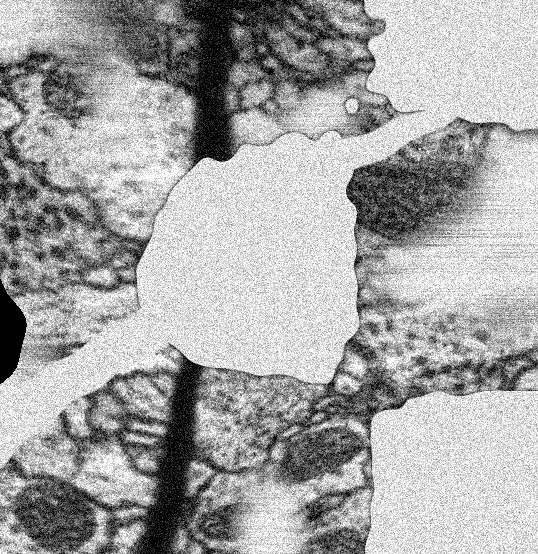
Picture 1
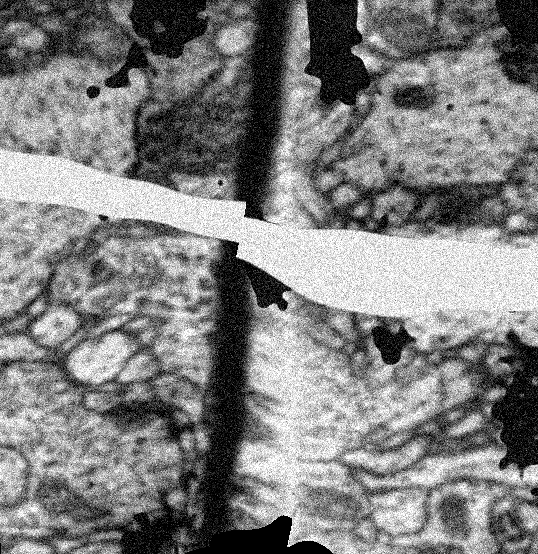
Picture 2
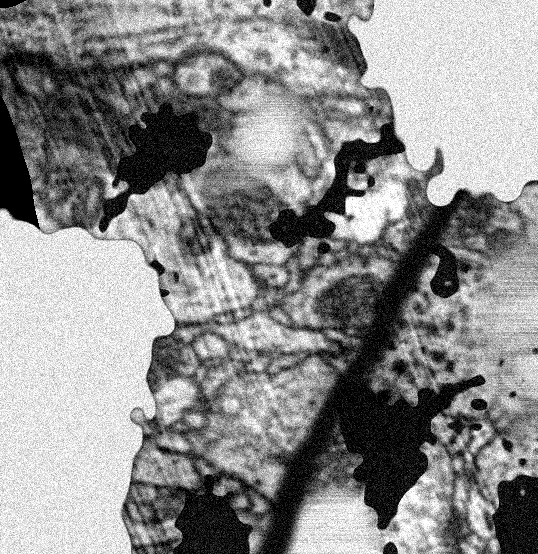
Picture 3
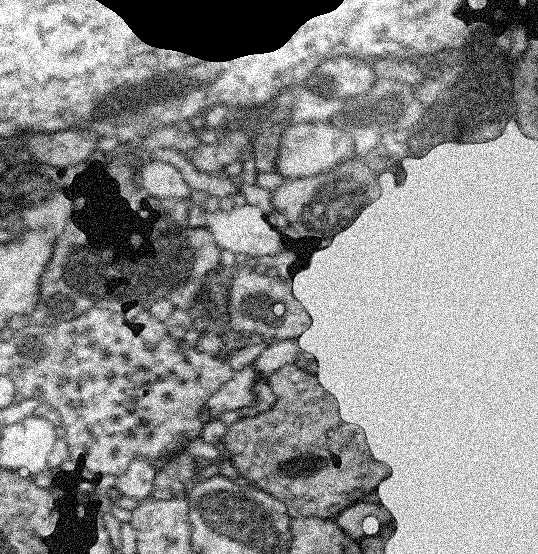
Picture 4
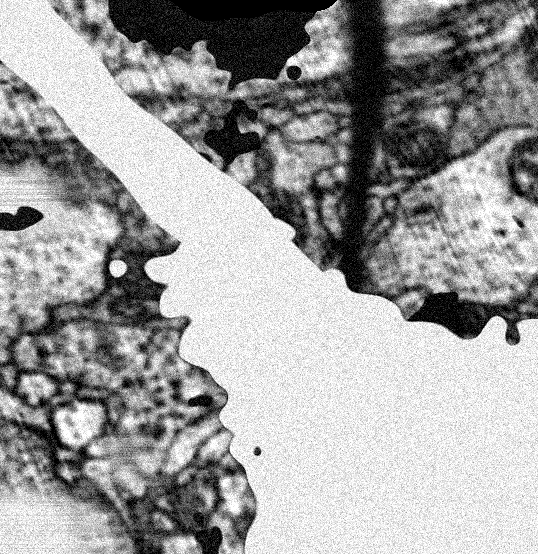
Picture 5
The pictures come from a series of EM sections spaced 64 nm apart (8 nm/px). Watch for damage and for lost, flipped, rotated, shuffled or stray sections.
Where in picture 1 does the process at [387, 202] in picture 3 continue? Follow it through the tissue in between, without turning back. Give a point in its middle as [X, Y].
[246, 137]

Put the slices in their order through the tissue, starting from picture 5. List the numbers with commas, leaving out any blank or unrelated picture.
5, 2, 1, 4, 3

